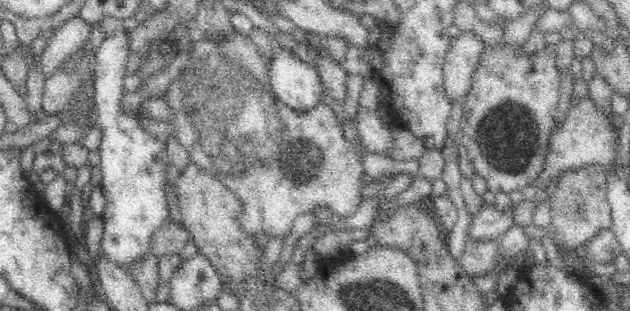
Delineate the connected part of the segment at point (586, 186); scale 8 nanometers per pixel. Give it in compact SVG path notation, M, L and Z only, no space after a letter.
M586 166L566 171L562 174L549 197L543 197L548 200L550 206L550 223L554 229L556 245L564 245L569 248L580 248L588 243L597 233L604 230L612 230L613 219L611 218L611 209L607 202L607 173L602 166Z

